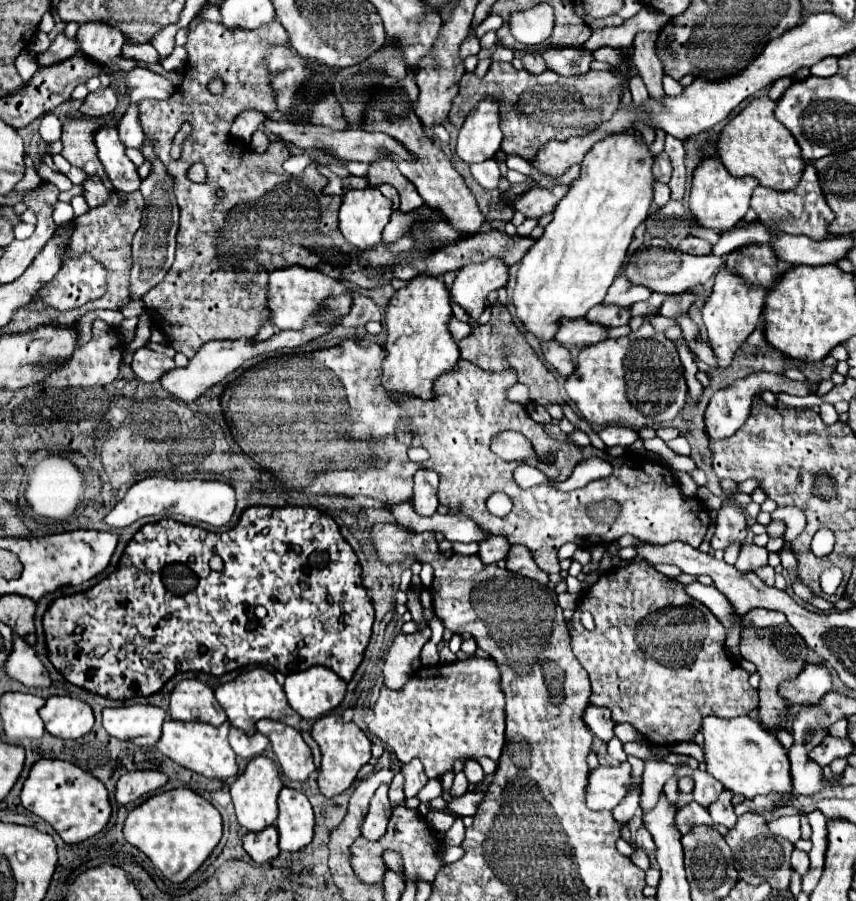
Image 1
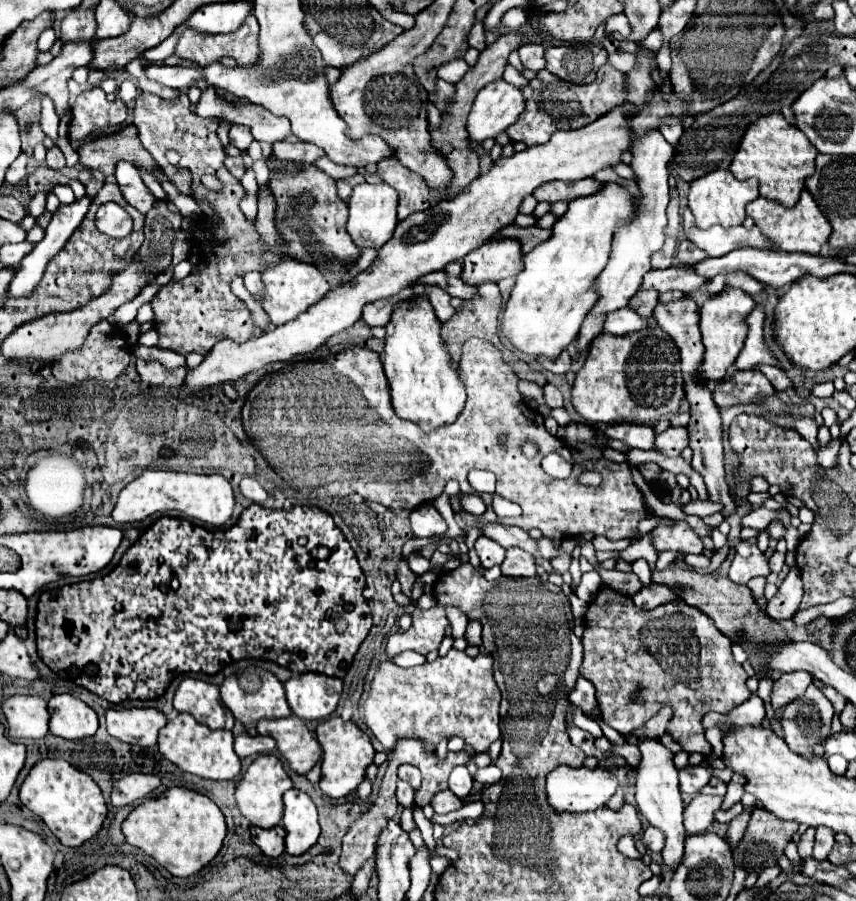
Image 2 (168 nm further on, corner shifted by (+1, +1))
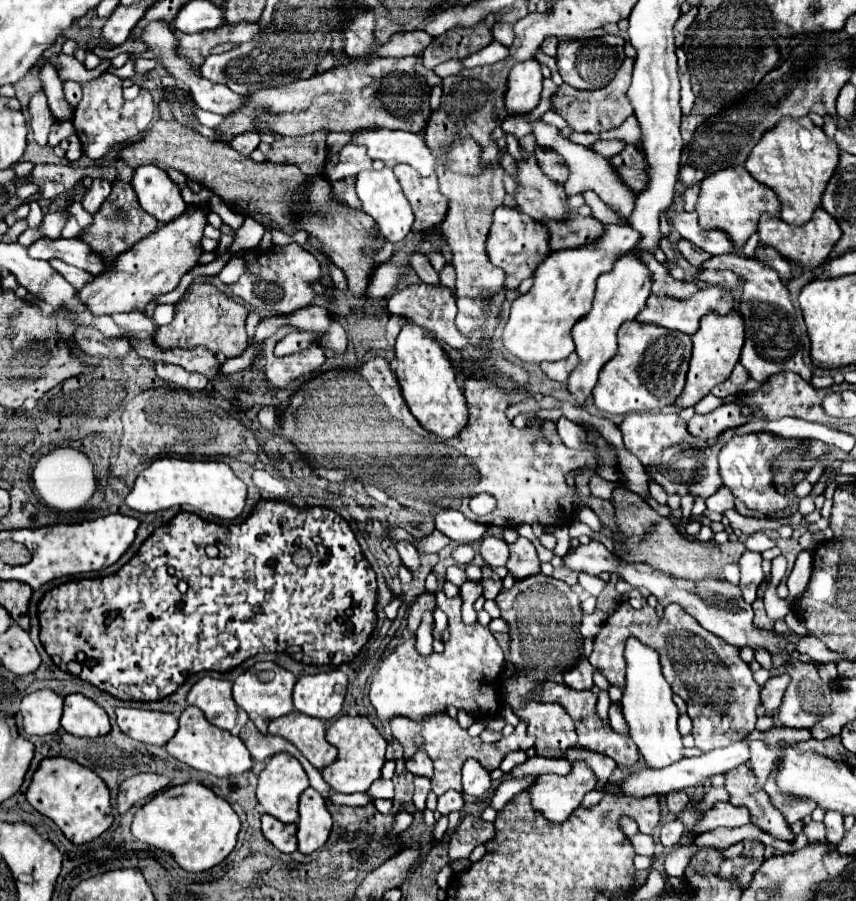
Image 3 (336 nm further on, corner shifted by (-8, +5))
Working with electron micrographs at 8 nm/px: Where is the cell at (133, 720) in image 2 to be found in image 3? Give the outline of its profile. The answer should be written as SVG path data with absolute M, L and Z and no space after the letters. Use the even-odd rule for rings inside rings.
M116 708L118 726L138 742L164 746L178 730L178 720L168 712L142 708Z

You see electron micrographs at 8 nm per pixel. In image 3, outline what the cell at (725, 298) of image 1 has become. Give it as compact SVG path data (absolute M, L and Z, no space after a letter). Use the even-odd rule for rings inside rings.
M736 310L728 312L726 316L720 316L718 312L708 312L700 320L700 328L692 336L692 342L694 342L694 350L692 350L692 358L690 358L690 370L688 370L684 392L680 394L680 398L676 402L678 406L694 406L706 394L710 394L710 390L716 384L730 378L736 362L740 360L740 352L744 346L744 318L742 318L742 314Z

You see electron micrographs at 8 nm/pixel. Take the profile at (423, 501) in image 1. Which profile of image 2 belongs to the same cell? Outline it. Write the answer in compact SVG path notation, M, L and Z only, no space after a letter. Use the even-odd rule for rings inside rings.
M423 504L423 506L415 508L409 518L411 518L411 528L413 528L415 538L431 538L431 536L443 534L447 530L445 520L431 504Z

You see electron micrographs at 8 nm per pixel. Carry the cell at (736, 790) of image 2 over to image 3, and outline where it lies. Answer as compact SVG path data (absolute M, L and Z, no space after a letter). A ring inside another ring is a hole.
M754 742L750 746L750 768L752 768L752 774L756 776L756 788L762 790L770 772L774 770L774 760L776 760L776 754L770 752L762 742Z

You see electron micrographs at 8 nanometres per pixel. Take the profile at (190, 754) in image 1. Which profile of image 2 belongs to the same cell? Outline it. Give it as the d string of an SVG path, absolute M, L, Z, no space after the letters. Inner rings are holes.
M177 714L169 720L159 734L159 752L179 766L183 772L209 778L209 780L233 780L239 776L241 760L233 750L233 734L229 730L211 730L199 724L189 714Z

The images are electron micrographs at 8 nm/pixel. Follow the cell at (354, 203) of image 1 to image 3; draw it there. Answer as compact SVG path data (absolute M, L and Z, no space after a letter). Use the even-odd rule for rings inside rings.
M382 168L382 170L366 170L362 174L358 174L356 178L356 192L358 198L362 202L362 210L374 218L376 222L376 234L378 238L382 238L384 242L400 242L408 236L410 226L414 222L414 214L412 208L402 192L402 186L398 184L398 178L394 176L392 168Z

